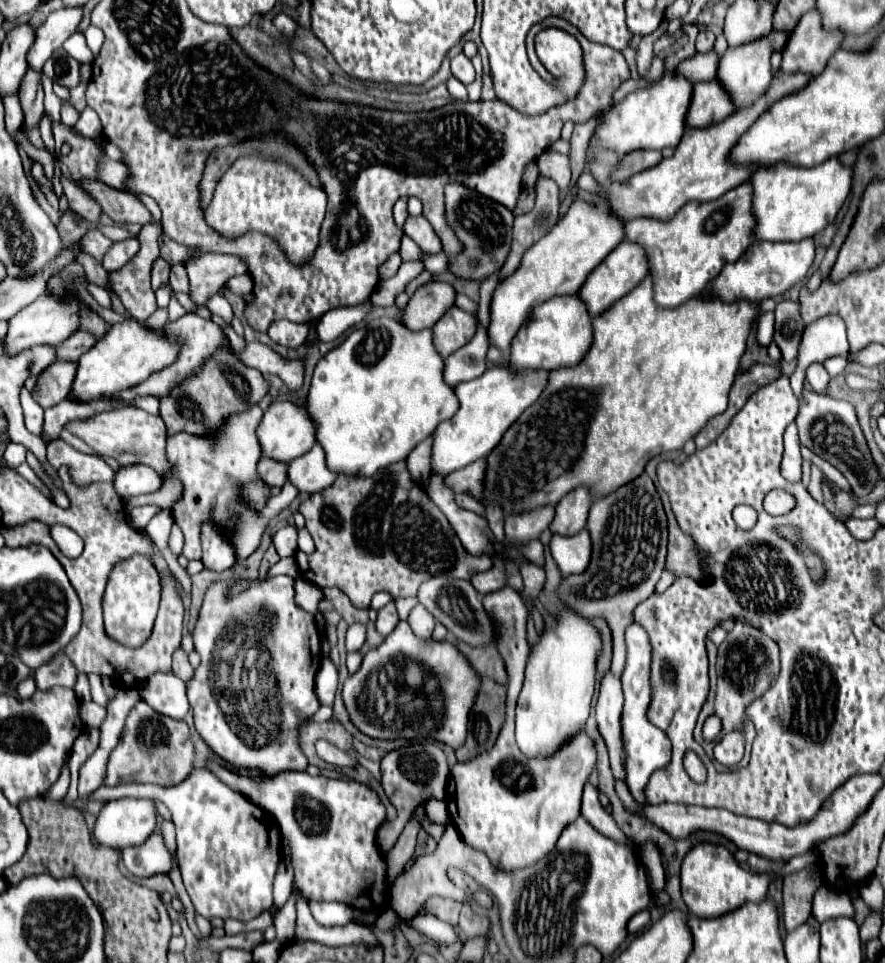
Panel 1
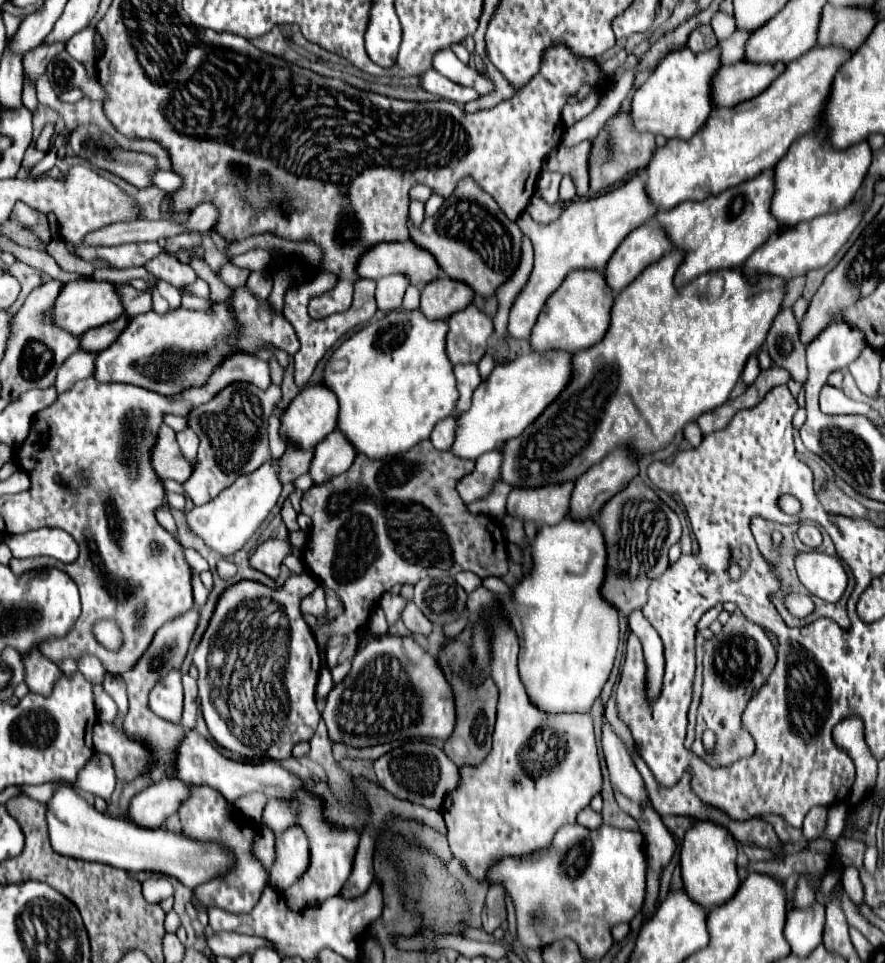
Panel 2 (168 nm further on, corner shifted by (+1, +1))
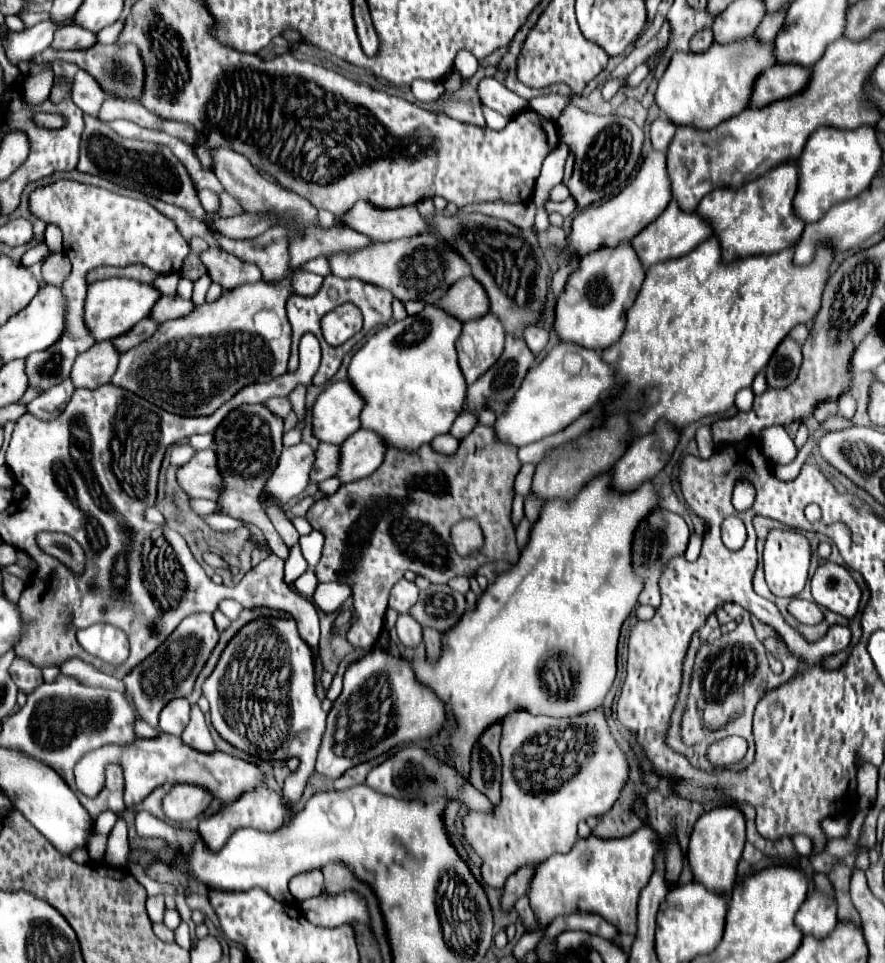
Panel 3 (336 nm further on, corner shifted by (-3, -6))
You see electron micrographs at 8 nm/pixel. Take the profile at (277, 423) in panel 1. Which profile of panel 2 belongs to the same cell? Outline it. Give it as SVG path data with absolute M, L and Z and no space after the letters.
M315 385L315 387L305 387L291 403L289 407L281 413L279 421L279 433L281 437L287 441L289 447L295 449L303 449L303 451L313 451L313 447L323 441L331 431L335 431L337 427L337 413L339 413L339 405L337 405L337 397L331 389L327 389L325 385Z

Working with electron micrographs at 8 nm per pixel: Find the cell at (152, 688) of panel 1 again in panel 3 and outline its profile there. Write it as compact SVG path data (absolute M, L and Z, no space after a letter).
M177 698L169 702L167 708L163 708L159 714L159 728L165 734L181 736L187 722L189 722L189 702L185 698Z

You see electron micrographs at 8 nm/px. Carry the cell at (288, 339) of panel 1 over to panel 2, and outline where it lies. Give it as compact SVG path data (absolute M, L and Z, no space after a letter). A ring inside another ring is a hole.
M237 287L233 289L233 299L231 303L217 303L213 305L213 313L197 313L197 311L187 311L187 309L173 309L167 311L165 315L157 315L155 311L131 317L127 327L123 329L123 333L103 351L97 353L95 357L95 373L93 377L99 383L131 383L137 387L145 387L163 395L175 395L179 393L183 387L193 387L193 385L203 385L207 375L211 375L215 363L219 363L219 359L231 355L231 351L255 351L257 347L263 347L263 343L273 343L275 347L283 349L289 355L295 355L299 351L299 337L295 333L295 329L291 327L291 323L275 313L267 301L259 301L251 295L251 291L247 287ZM229 307L233 307L239 325L235 325L231 321L231 313Z

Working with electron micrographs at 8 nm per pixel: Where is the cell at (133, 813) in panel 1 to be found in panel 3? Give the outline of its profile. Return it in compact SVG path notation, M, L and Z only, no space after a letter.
M177 784L163 800L163 812L173 822L189 822L197 818L209 804L213 796L203 786Z

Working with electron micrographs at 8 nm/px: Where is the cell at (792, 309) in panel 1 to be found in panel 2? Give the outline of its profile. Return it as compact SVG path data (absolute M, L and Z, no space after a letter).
M783 309L775 317L767 333L765 347L773 359L773 365L787 369L799 383L807 379L805 345L799 339L799 321L795 319L791 309Z

